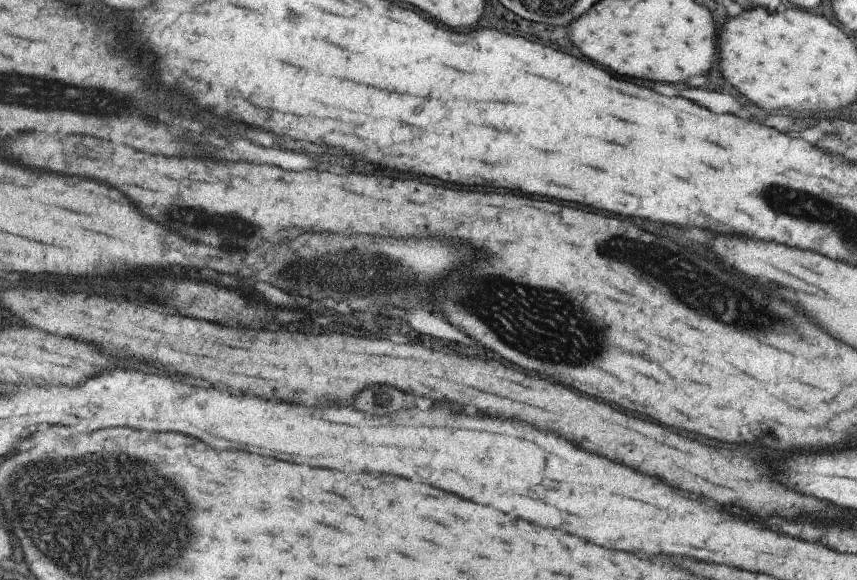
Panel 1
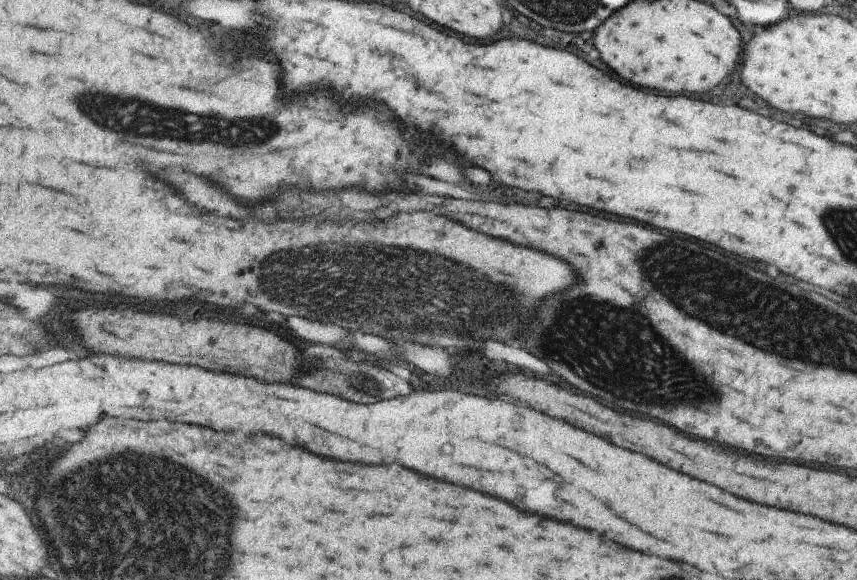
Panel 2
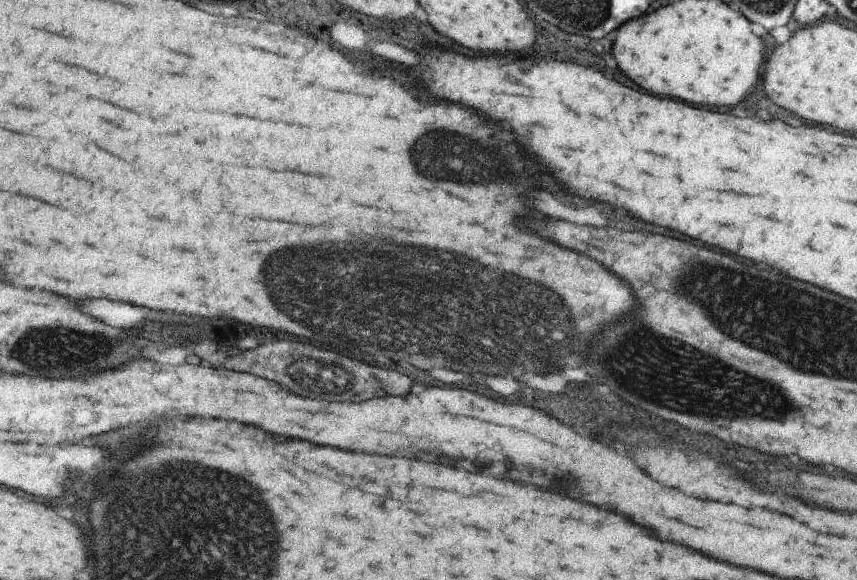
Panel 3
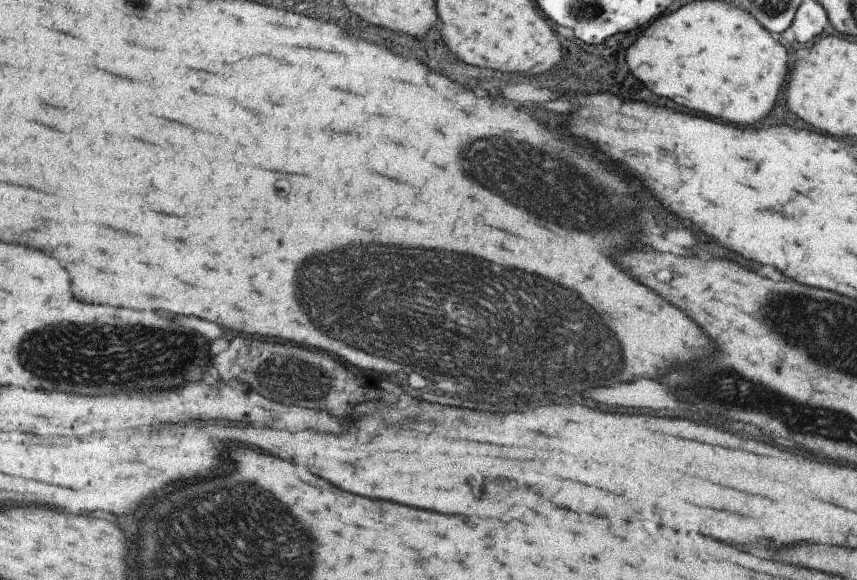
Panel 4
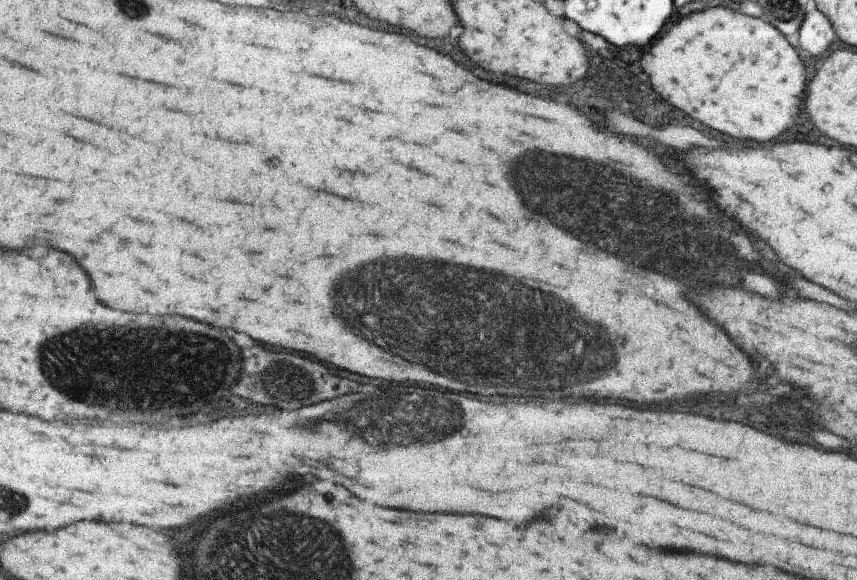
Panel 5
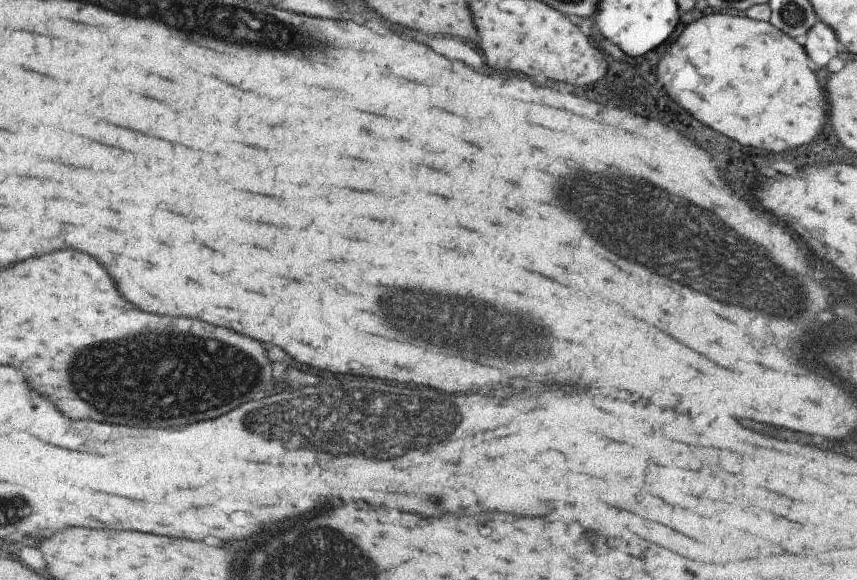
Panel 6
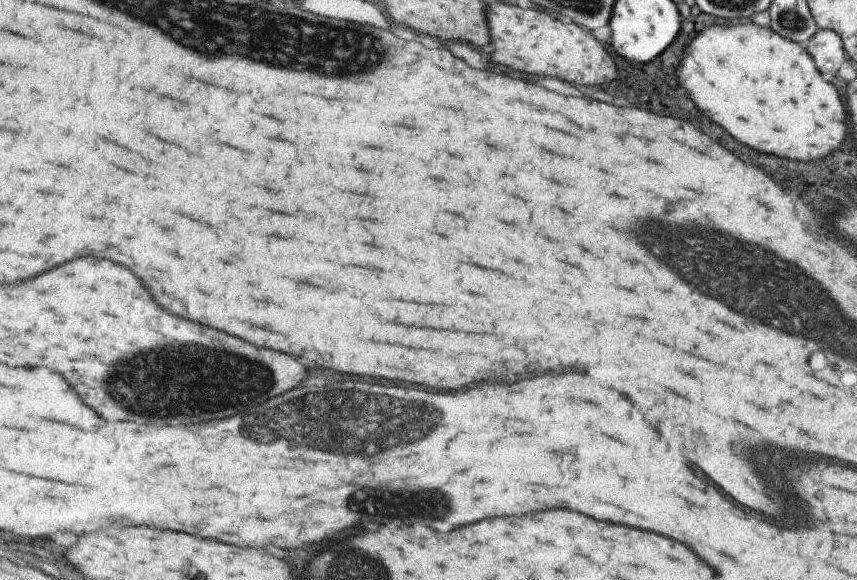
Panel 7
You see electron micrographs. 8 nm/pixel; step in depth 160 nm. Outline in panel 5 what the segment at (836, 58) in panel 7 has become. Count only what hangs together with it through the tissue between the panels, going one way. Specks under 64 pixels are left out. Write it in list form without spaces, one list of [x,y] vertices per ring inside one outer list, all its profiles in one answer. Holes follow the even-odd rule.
[[[815,8],[805,13],[796,31],[799,48],[813,56],[823,54],[829,48],[829,44],[835,40],[835,34],[827,18],[821,12],[817,12]]]

